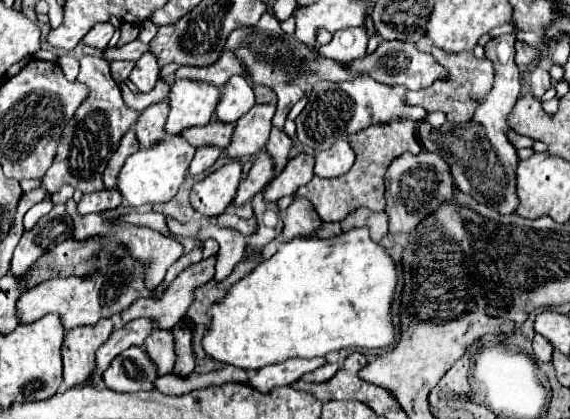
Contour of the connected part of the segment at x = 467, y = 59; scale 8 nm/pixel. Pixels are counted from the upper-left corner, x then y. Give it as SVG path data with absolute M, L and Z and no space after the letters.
M432 48L430 54L436 58L436 62L446 66L448 78L438 80L432 86L428 86L424 90L418 90L418 92L408 90L408 102L416 104L416 106L422 106L426 112L444 112L446 120L452 122L452 124L470 122L474 112L476 112L476 106L492 90L492 84L494 84L494 66L492 66L492 62L468 56L468 52L452 54L452 52L444 52L440 48Z

